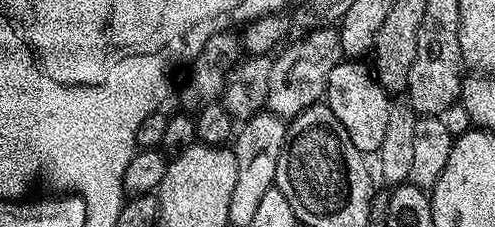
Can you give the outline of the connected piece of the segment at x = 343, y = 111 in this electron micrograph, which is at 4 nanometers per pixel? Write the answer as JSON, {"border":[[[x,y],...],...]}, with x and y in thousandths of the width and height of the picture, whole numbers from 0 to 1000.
{"border":[[[693,269],[683,278],[671,322],[663,322],[655,449],[679,498],[679,533],[695,551],[695,586],[711,604],[711,639],[733,674],[760,674],[774,634],[774,599],[782,573],[790,423],[778,401],[745,291],[731,269]]]}

